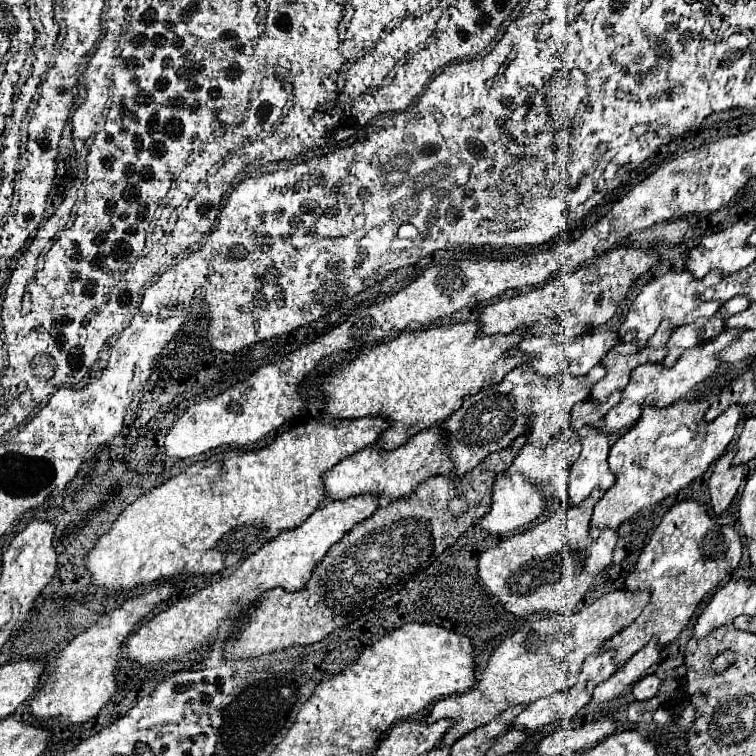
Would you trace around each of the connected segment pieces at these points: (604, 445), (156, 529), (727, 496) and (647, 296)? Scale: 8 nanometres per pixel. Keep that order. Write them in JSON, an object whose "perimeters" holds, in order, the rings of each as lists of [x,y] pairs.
{"perimeters":[[[[592,425],[582,427],[578,433],[582,441],[582,453],[576,459],[570,473],[570,497],[574,505],[582,503],[592,493],[594,487],[606,491],[616,481],[616,475],[608,467],[612,435]]],[[[384,417],[316,419],[278,435],[268,447],[248,453],[224,451],[194,463],[184,473],[138,497],[120,513],[112,529],[102,535],[96,547],[88,553],[86,567],[92,583],[96,587],[132,589],[180,575],[212,575],[224,571],[228,553],[234,553],[234,563],[238,563],[286,531],[286,527],[300,525],[304,515],[312,515],[318,501],[326,499],[322,475],[338,461],[354,455],[366,445],[372,445],[386,429],[388,419]]],[[[728,455],[716,461],[714,473],[710,477],[710,497],[712,497],[712,509],[716,515],[728,509],[744,477],[746,477],[746,469],[742,465],[740,467],[732,465],[732,459]]],[[[672,271],[672,273],[666,273],[666,275],[650,281],[642,289],[642,293],[636,297],[634,305],[626,313],[626,317],[624,317],[622,327],[620,327],[618,333],[624,335],[626,331],[636,331],[636,343],[644,347],[650,341],[650,337],[656,333],[658,325],[664,319],[670,319],[674,327],[680,327],[680,325],[694,323],[698,317],[712,317],[722,307],[722,301],[702,301],[698,297],[698,293],[704,293],[704,291],[706,291],[704,281],[696,279],[690,271],[680,271],[680,273]]]]}

